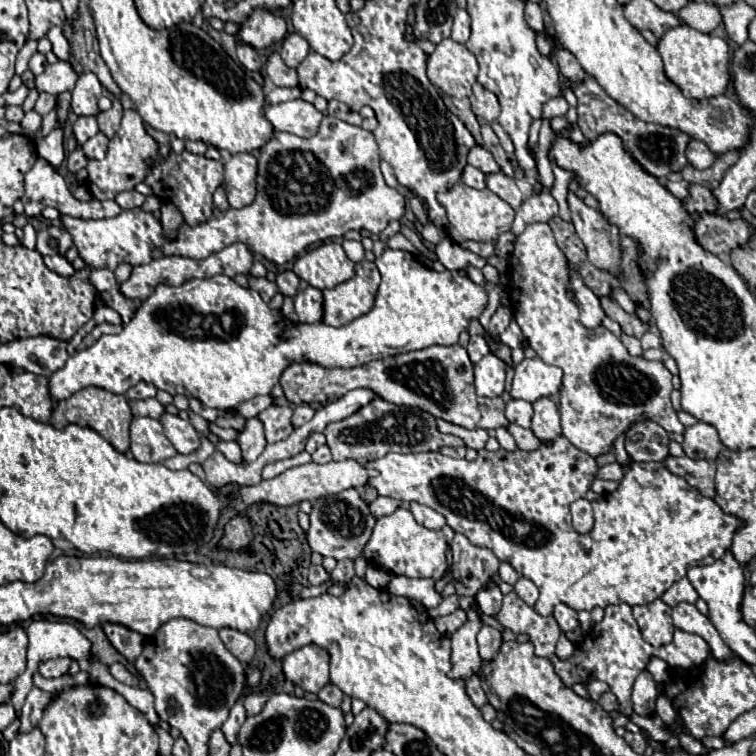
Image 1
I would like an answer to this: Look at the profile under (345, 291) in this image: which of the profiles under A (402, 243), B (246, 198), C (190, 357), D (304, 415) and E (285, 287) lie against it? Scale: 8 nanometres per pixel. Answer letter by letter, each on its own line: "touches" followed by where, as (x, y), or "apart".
A: apart
B: apart
C: touches (368, 310)
D: apart
E: apart

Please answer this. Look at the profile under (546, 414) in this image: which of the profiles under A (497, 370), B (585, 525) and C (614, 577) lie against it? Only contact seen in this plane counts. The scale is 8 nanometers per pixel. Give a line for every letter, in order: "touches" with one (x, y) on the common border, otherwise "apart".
A: apart
B: apart
C: touches (552, 438)

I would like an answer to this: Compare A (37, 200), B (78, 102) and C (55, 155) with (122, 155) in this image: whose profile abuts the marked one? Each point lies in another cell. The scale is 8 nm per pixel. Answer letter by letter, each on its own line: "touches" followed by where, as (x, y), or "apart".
A: touches (103, 200)
B: apart
C: apart

